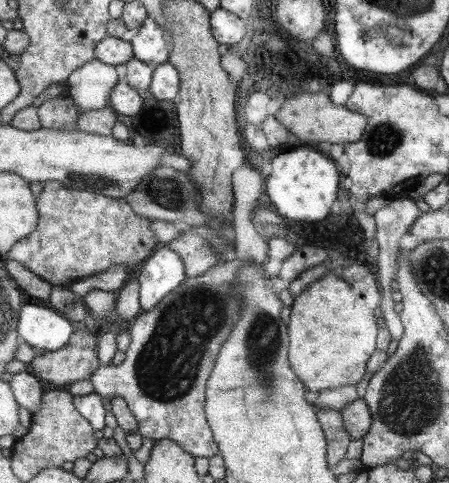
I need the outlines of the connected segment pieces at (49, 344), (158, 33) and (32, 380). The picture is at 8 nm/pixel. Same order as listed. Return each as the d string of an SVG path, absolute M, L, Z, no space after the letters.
M31 300L22 310L20 336L36 348L52 352L62 350L77 330L66 315L38 306L38 301Z
M149 16L132 37L133 58L150 66L168 63L170 43L165 30Z
M27 370L14 374L10 383L12 383L20 405L28 409L32 416L36 415L44 405L46 394L40 377L36 376L31 370Z

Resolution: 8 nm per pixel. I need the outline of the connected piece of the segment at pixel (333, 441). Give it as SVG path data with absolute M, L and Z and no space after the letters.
M320 410L320 425L327 438L327 464L337 466L346 459L346 450L352 437L343 424L340 410Z

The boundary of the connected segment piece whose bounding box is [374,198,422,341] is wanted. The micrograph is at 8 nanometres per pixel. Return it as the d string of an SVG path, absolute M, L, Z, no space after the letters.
M396 198L392 200L389 205L377 210L374 215L374 220L377 226L376 240L379 244L379 254L377 257L378 271L376 273L377 282L379 288L382 290L381 310L384 316L382 322L384 322L386 328L390 331L391 337L394 340L400 340L404 336L404 327L400 320L399 313L394 310L394 300L392 299L392 281L396 280L398 270L398 259L400 248L400 239L410 233L410 226L414 224L416 218L422 212L416 207L416 202L413 199L408 198Z

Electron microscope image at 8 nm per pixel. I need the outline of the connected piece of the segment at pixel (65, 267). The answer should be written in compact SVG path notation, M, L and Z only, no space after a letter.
M50 181L44 185L41 193L39 212L40 226L28 238L16 244L16 248L10 251L8 260L19 260L54 286L71 286L77 279L108 272L114 266L138 264L144 258L148 258L158 244L158 238L152 231L152 219L139 216L133 210L132 204L128 203L128 199L71 189L60 181Z

